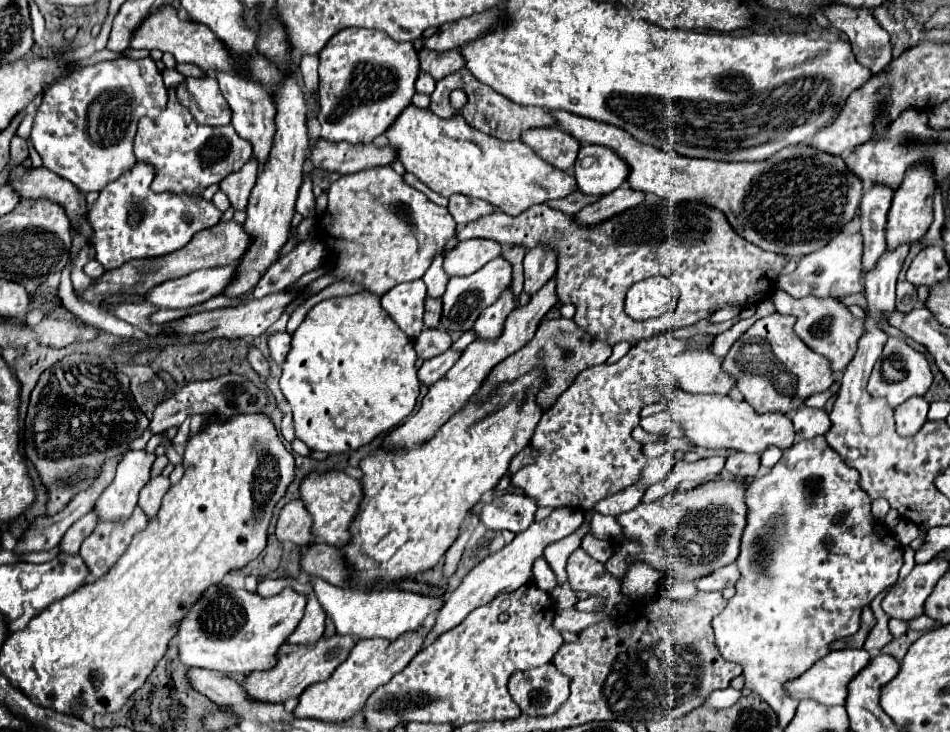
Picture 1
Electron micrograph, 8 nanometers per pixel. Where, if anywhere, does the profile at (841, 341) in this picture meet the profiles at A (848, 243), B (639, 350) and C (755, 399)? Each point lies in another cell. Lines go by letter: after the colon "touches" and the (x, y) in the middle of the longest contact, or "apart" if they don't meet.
A: touches (808, 296)
B: apart
C: touches (806, 343)

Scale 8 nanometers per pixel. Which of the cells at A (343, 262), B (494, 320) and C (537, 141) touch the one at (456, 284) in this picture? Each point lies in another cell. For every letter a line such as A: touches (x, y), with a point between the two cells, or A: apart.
A: apart
B: touches (487, 307)
C: apart

